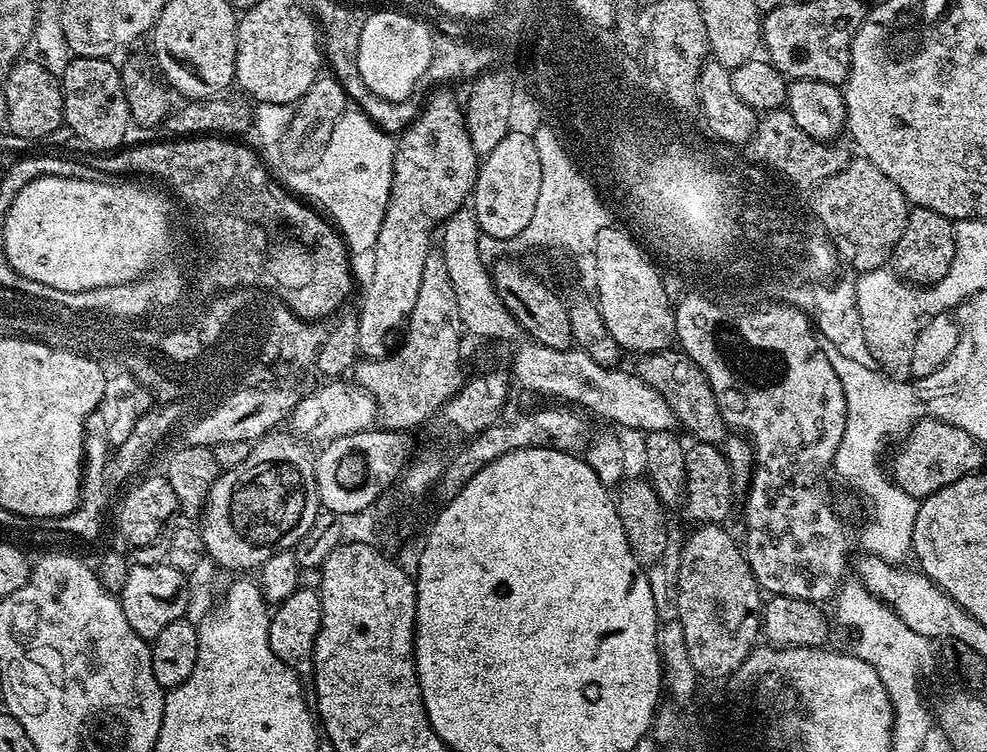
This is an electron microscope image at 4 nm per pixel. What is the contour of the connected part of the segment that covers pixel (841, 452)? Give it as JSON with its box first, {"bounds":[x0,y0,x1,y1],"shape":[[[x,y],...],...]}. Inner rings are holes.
{"bounds":[834,448,920,562],"shape":[[[838,448],[834,461],[834,472],[837,472],[868,507],[868,520],[864,524],[864,533],[860,536],[863,551],[870,556],[877,556],[889,562],[900,562],[912,550],[914,518],[920,509],[920,500],[903,492],[892,483],[885,465],[877,456],[848,456],[848,448]]]}

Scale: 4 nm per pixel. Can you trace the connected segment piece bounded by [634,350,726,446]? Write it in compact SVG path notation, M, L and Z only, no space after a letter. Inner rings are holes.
M665 350L641 355L634 367L635 375L666 398L666 406L674 410L674 418L681 429L685 428L701 444L723 445L726 425L716 407L716 395L706 374L683 350Z

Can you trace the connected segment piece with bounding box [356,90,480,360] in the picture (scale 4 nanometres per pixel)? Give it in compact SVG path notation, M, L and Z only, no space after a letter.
M440 90L428 100L428 105L413 119L412 123L399 133L395 141L396 153L392 167L391 192L388 195L387 208L383 214L382 226L372 249L372 278L360 296L360 312L356 317L358 326L358 346L360 356L370 360L381 360L389 353L388 334L407 323L413 312L415 299L418 298L418 287L422 280L426 258L432 251L432 232L460 209L471 197L479 172L479 157L470 142L468 128L464 124L464 113L461 101L455 100L448 90Z

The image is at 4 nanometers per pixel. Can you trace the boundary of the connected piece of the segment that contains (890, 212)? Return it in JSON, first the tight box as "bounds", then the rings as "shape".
{"bounds":[811,158,910,273],"shape":[[[863,158],[849,159],[842,171],[815,189],[814,195],[811,211],[824,225],[839,259],[848,263],[853,273],[873,272],[891,261],[894,246],[906,230],[910,205],[902,190],[878,166]]]}

